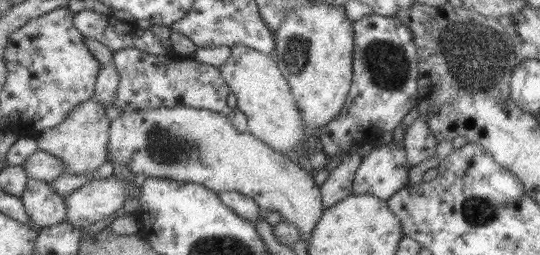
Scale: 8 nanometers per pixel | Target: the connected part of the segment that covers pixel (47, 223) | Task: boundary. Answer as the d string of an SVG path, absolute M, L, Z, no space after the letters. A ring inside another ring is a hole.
M27 178L19 200L37 231L65 222L65 199L53 192L47 183Z

